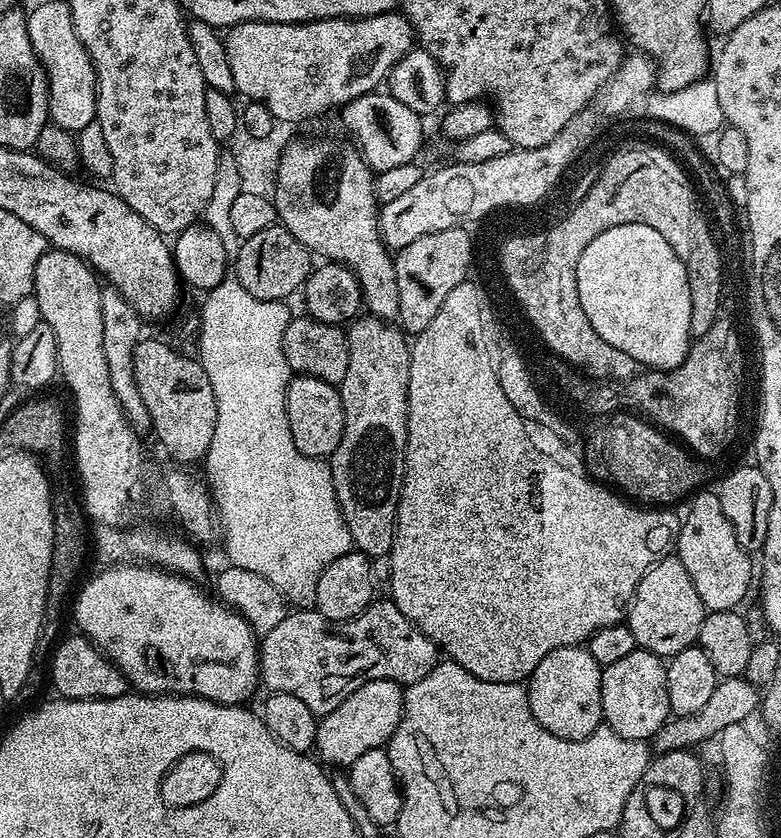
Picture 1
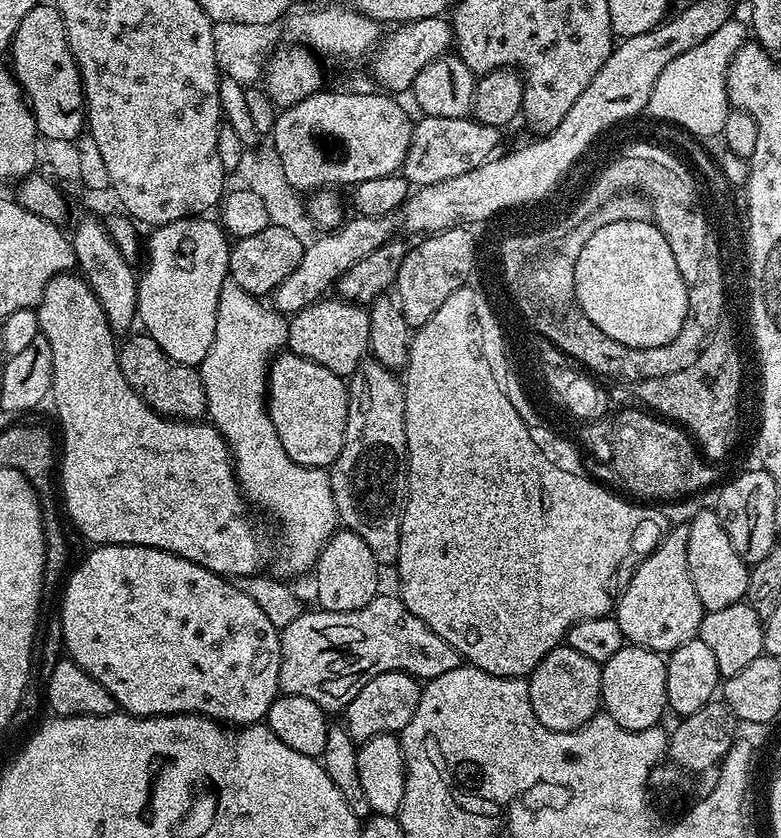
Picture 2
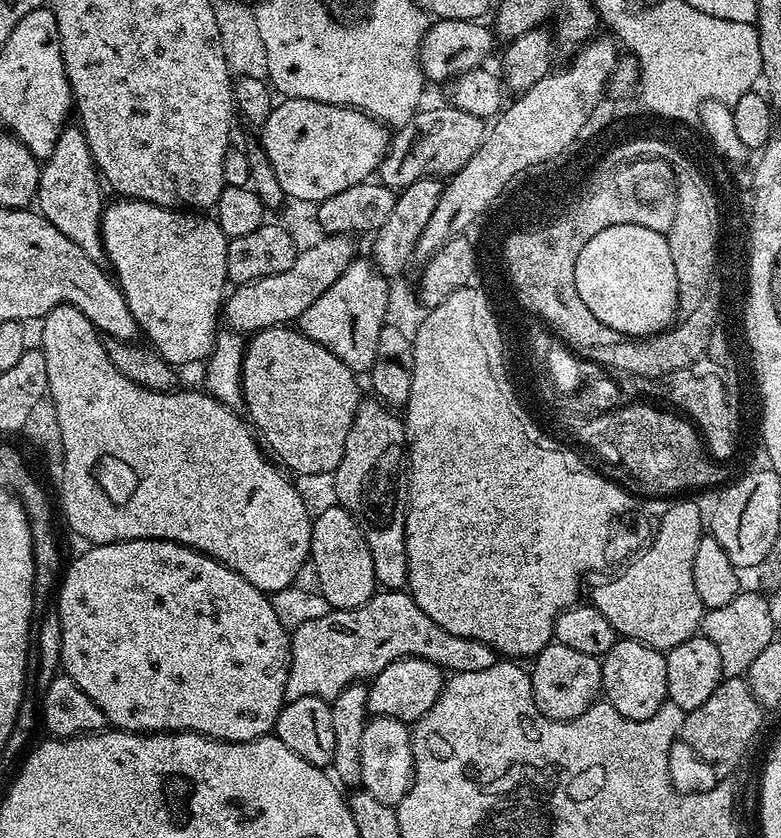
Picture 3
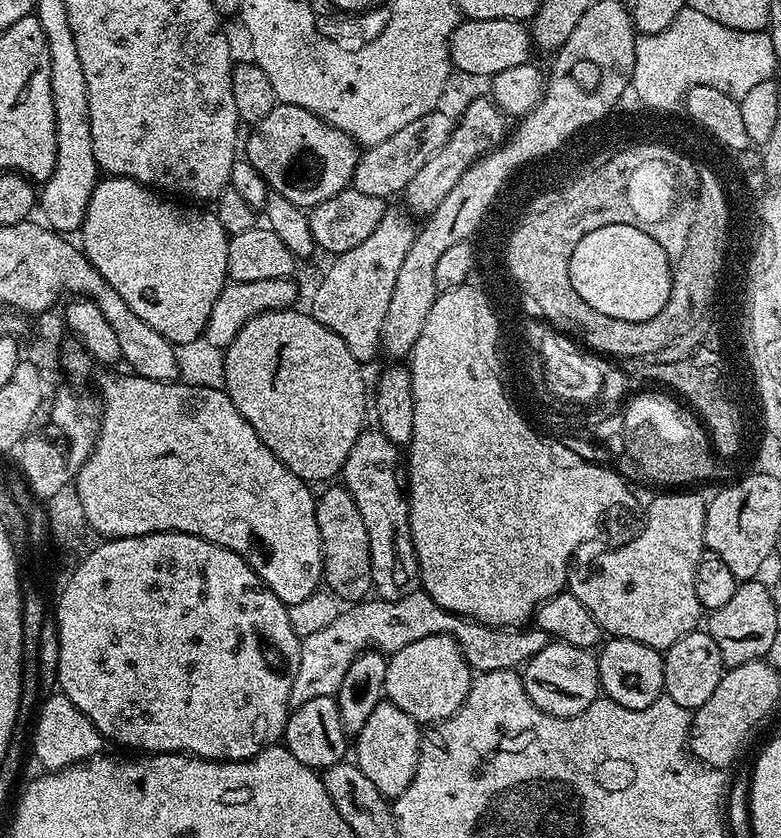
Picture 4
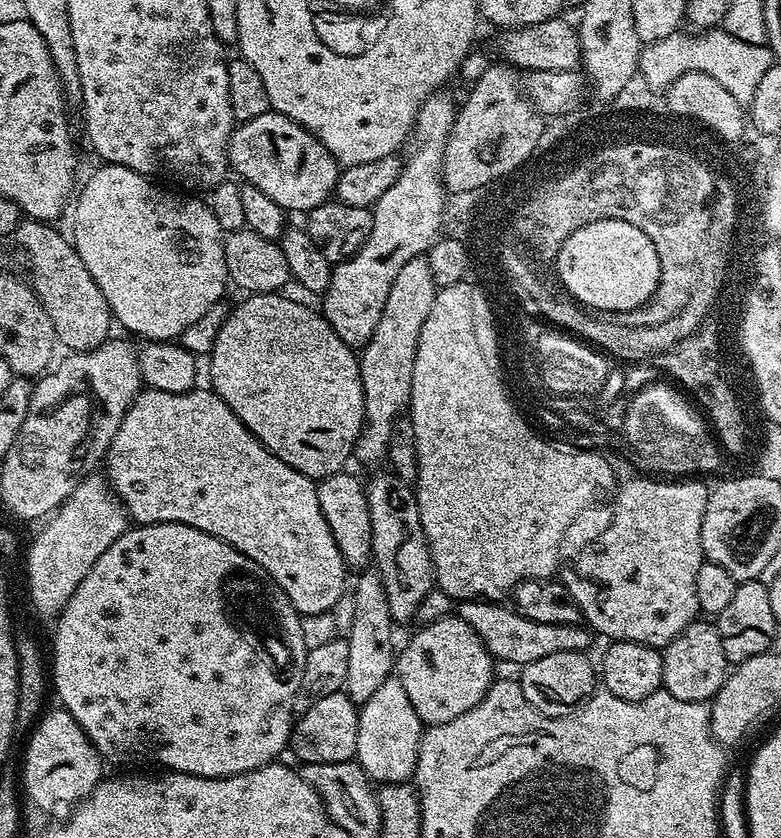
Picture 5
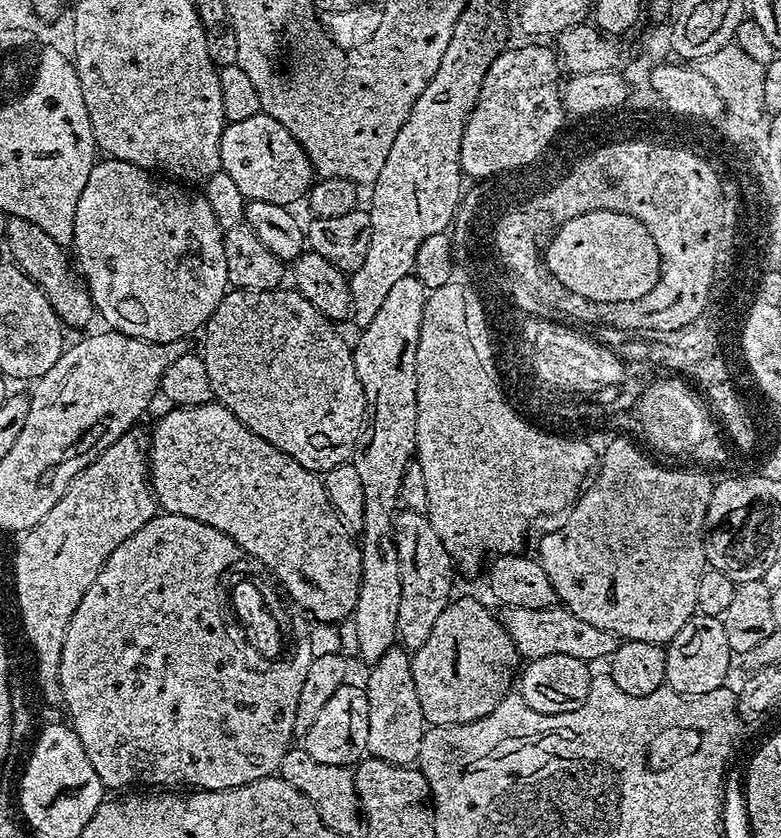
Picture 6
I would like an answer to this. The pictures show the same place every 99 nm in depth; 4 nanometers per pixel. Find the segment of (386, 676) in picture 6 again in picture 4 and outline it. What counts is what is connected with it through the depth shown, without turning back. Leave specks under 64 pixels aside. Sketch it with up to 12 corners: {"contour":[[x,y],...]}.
{"contour":[[374,706],[354,763],[383,796],[414,782],[421,725]]}

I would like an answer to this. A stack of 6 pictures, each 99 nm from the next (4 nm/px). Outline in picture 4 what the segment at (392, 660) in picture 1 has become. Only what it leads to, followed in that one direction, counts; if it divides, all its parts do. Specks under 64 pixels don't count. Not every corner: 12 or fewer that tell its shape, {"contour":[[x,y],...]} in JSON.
{"contour":[[422,590],[368,598],[301,639],[288,699],[335,696],[366,650],[449,636],[473,673],[519,669],[550,642],[491,628]]}

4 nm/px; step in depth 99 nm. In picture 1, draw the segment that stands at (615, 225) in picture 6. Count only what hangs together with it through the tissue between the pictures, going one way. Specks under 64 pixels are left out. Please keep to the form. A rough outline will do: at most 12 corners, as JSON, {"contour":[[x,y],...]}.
{"contour":[[654,226],[578,258],[598,338],[648,370],[694,337],[686,266]]}

